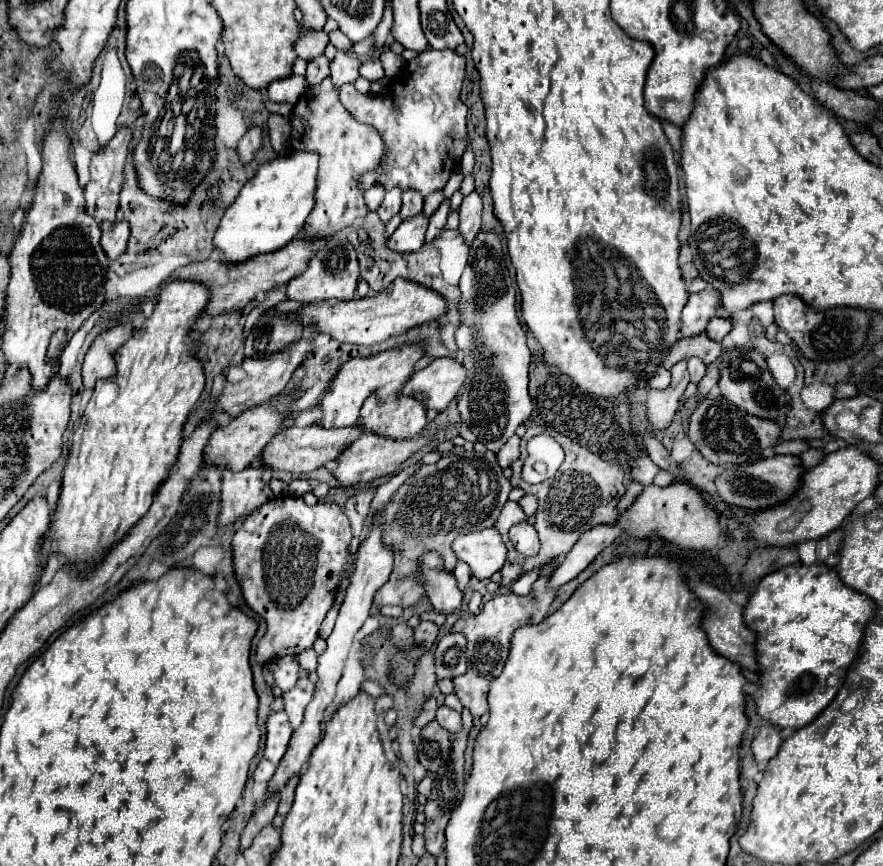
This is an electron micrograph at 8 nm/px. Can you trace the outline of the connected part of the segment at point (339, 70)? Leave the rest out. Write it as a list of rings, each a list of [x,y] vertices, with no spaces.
[[[338,50],[336,58],[330,64],[330,76],[336,88],[340,88],[344,82],[354,82],[358,78],[358,70],[360,70],[362,62],[358,58],[356,52],[352,50]]]

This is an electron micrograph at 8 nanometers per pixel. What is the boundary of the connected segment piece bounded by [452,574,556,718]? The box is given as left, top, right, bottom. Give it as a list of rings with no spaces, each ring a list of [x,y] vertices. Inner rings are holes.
[[[542,574],[534,582],[528,596],[498,594],[492,600],[488,600],[476,616],[458,620],[454,624],[452,630],[462,632],[468,638],[468,672],[454,680],[454,694],[460,698],[462,706],[472,712],[474,718],[488,714],[488,702],[486,702],[488,688],[490,688],[490,682],[502,672],[502,666],[508,658],[512,632],[526,624],[540,624],[546,618],[548,608],[554,602],[554,598],[556,598],[556,592],[546,588],[546,574]]]

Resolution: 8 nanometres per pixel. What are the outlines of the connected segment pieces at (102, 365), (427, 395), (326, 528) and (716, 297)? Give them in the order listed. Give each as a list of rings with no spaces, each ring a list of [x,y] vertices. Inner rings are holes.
[[[124,322],[96,336],[82,364],[82,378],[86,388],[92,388],[98,378],[110,378],[114,374],[114,352],[132,336],[132,332],[132,324]]]
[[[436,358],[426,368],[412,374],[400,394],[424,400],[428,408],[444,410],[460,392],[468,378],[466,368],[454,358]]]
[[[282,496],[268,500],[244,520],[232,540],[234,570],[246,604],[266,620],[266,634],[256,648],[258,664],[282,656],[298,656],[300,652],[312,648],[344,574],[352,576],[354,572],[356,556],[350,550],[350,540],[350,520],[344,508],[340,508],[336,502],[316,502],[314,506],[308,506],[300,496]]]
[[[706,288],[698,294],[690,294],[688,304],[682,310],[682,338],[704,332],[710,318],[714,318],[720,310],[724,310],[724,304],[718,290]]]

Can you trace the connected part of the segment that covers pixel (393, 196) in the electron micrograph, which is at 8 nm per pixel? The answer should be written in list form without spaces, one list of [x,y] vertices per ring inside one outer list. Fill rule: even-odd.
[[[400,188],[388,190],[380,208],[378,208],[378,214],[380,214],[382,222],[388,222],[396,212],[400,212],[400,204],[402,204],[402,190]]]

